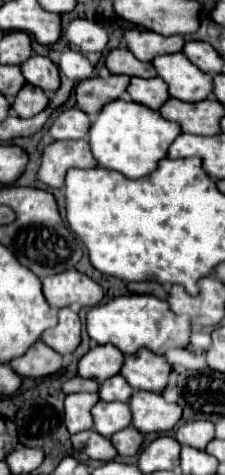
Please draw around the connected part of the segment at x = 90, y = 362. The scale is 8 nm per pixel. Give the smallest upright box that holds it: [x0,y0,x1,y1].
[77,345,123,381]

